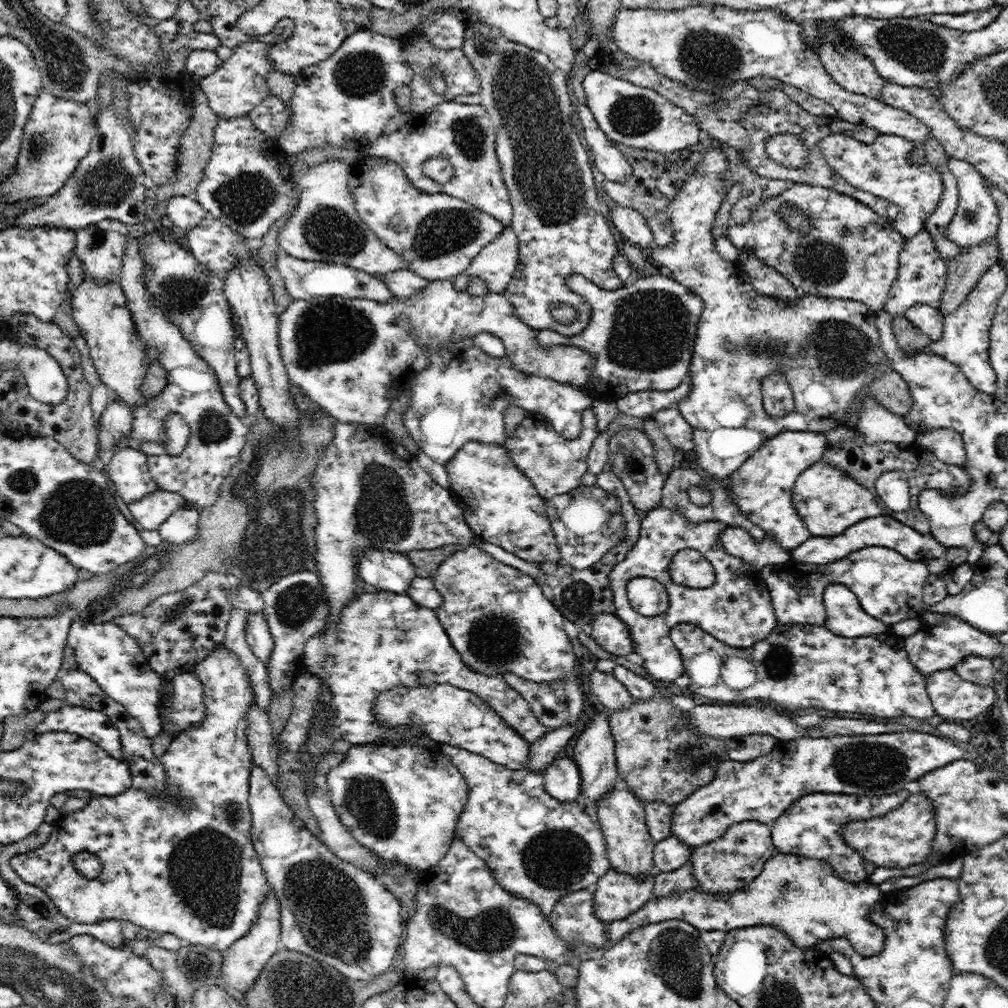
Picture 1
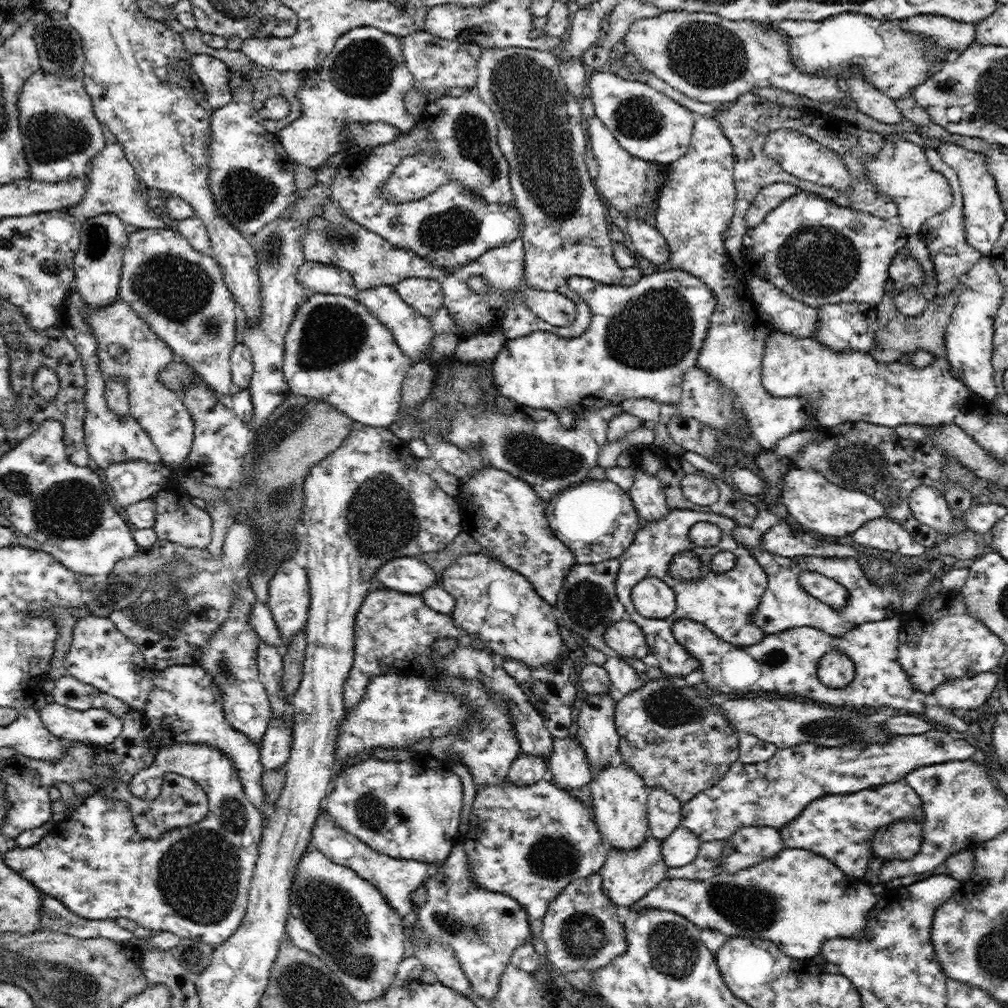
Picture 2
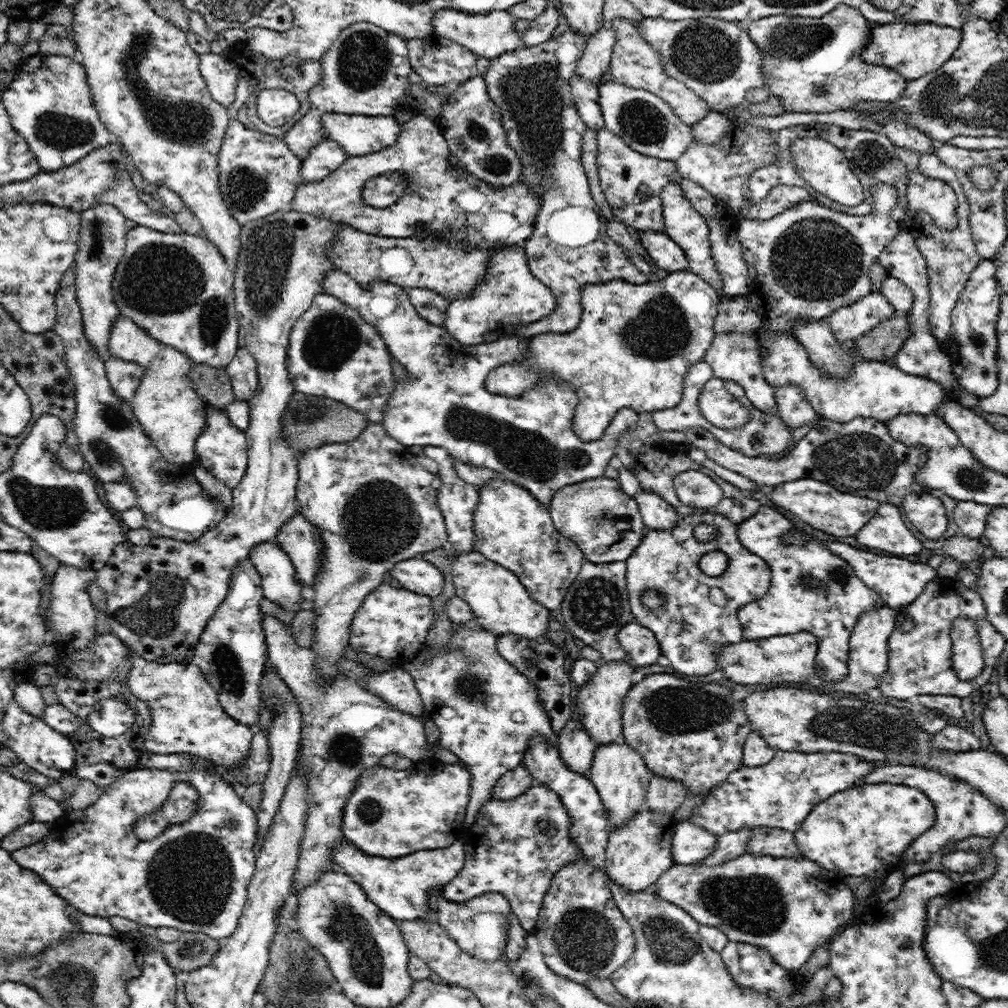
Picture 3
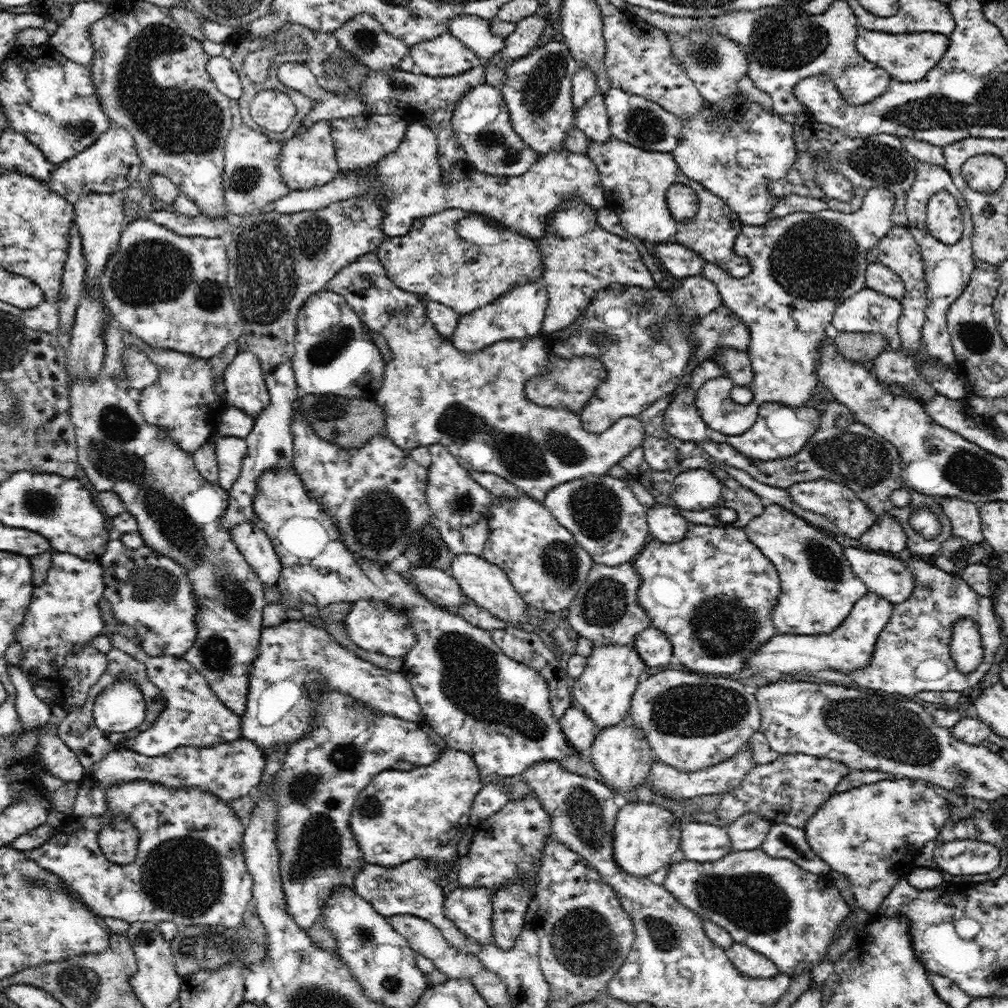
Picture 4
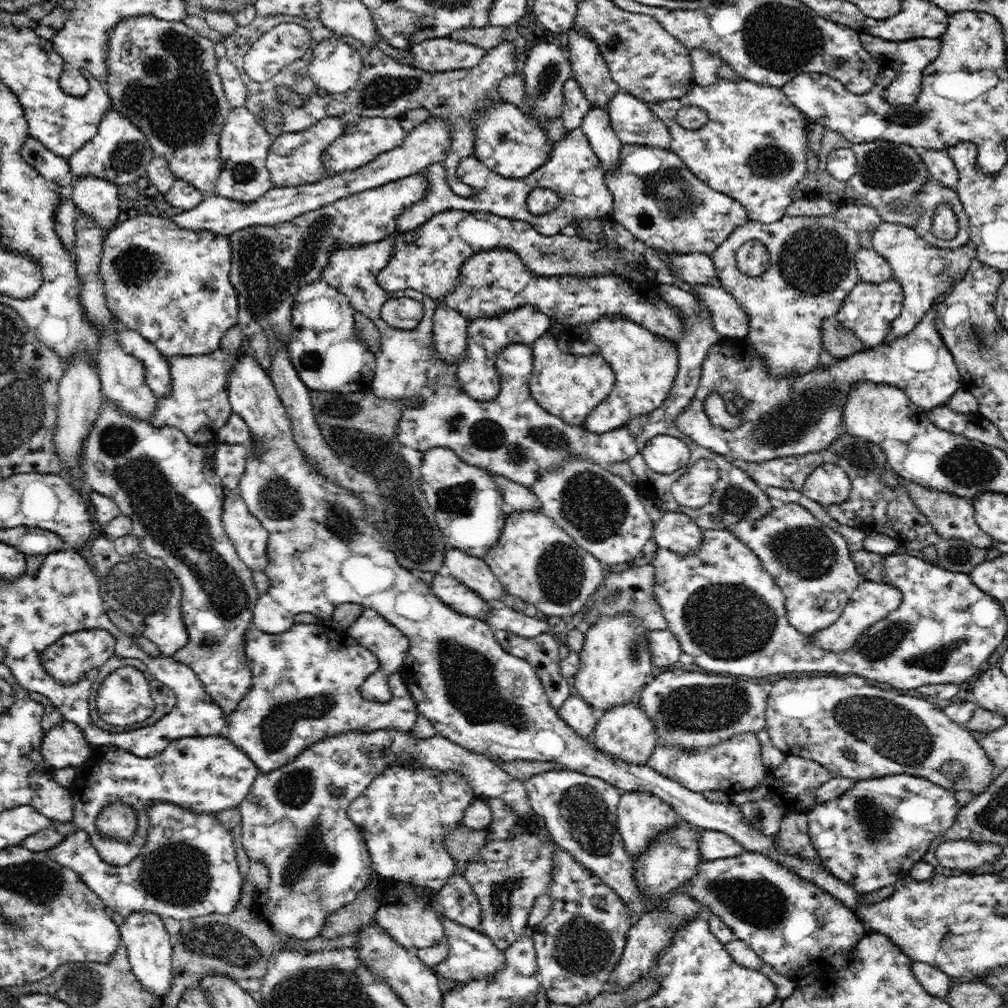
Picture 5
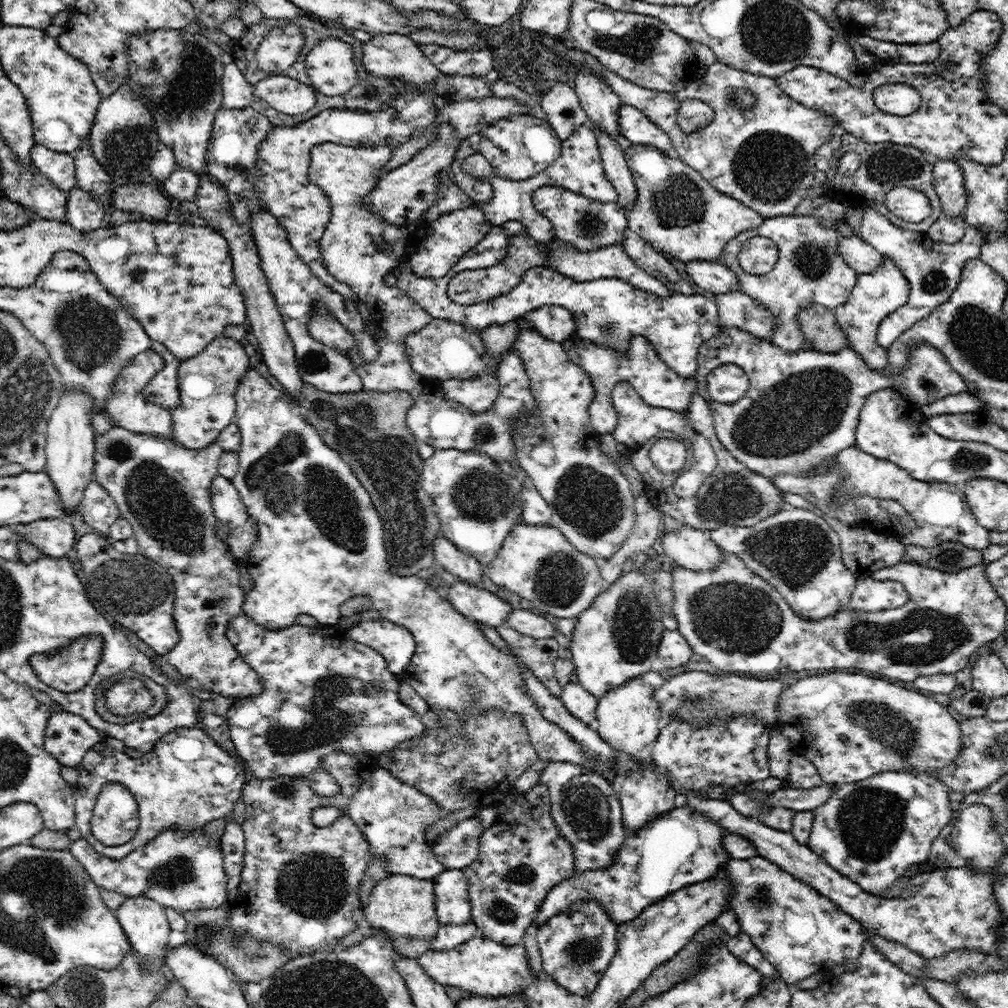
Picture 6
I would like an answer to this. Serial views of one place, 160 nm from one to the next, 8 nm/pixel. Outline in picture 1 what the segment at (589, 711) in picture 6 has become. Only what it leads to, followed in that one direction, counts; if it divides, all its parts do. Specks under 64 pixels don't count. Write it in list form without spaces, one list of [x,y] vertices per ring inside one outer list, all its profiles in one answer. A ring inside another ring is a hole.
[[[573,756],[554,759],[543,771],[546,791],[562,802],[574,802],[581,794],[582,777]]]

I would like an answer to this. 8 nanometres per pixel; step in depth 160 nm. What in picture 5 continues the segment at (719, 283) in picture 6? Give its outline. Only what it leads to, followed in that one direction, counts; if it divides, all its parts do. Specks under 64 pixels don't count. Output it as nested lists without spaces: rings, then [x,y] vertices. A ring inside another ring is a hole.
[[[689,253],[684,255],[671,255],[672,269],[683,279],[683,282],[692,287],[698,285],[719,284],[718,273],[711,255],[702,253]]]

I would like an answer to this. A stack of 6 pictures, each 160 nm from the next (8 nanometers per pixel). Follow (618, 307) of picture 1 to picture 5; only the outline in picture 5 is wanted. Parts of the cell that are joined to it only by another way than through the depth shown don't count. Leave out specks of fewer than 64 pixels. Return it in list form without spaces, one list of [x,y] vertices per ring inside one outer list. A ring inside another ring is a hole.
[[[721,284],[698,285],[697,299],[712,317],[715,331],[722,337],[746,337],[750,328],[748,315],[736,298]],[[610,316],[593,323],[564,326],[555,337],[562,352],[584,356],[600,353],[615,373],[610,394],[586,417],[585,428],[589,431],[603,435],[624,427],[630,418],[660,409],[669,397],[678,373],[677,346],[668,339],[653,336],[642,325]]]

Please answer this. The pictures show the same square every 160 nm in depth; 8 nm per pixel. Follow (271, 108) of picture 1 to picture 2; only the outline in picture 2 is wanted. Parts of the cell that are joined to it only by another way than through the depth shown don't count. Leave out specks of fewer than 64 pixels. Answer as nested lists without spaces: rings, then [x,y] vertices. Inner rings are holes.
[[[260,68],[258,80],[252,80],[254,84],[254,111],[260,114],[264,102],[272,96],[283,96],[290,103],[290,112],[280,120],[261,118],[260,123],[270,132],[278,134],[281,129],[288,126],[301,115],[301,104],[297,92],[302,84],[306,84],[311,71],[282,71],[270,68]]]

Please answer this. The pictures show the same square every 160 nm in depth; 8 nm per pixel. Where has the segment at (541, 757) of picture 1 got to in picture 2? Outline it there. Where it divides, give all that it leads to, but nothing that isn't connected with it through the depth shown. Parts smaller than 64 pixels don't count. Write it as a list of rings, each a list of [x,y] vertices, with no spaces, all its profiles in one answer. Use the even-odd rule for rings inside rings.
[[[521,753],[509,767],[507,782],[513,786],[530,786],[548,775],[548,767],[538,756]]]

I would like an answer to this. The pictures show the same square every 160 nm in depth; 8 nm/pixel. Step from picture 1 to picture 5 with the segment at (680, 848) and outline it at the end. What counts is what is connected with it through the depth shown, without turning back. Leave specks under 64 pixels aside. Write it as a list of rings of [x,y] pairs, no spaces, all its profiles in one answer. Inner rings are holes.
[[[702,830],[699,840],[702,860],[729,859],[742,854],[744,848],[729,834],[720,831]]]

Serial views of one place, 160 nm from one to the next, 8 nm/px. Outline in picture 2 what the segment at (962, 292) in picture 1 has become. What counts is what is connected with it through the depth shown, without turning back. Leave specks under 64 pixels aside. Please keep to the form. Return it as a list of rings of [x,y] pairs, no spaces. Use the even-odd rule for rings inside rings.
[[[892,280],[886,281],[884,284],[884,293],[882,301],[875,306],[878,314],[878,330],[874,336],[874,346],[869,354],[877,362],[882,364],[898,361],[904,353],[916,352],[918,348],[931,352],[936,357],[946,357],[945,345],[945,328],[950,322],[950,317],[956,309],[960,296],[962,295],[962,286],[964,282],[960,282],[950,291],[950,296],[937,296],[934,301],[930,301],[927,310],[919,316],[906,316],[901,314],[895,306],[891,290],[896,285]]]

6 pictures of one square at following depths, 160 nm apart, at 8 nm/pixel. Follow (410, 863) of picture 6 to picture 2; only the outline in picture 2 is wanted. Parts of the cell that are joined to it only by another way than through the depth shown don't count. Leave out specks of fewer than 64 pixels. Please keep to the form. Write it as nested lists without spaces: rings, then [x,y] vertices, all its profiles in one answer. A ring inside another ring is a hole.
[[[430,753],[414,754],[409,761],[373,758],[341,768],[323,803],[334,821],[357,836],[369,848],[394,859],[420,860],[428,864],[442,863],[450,856],[456,842],[460,810],[464,804],[463,785],[447,759],[434,758]]]

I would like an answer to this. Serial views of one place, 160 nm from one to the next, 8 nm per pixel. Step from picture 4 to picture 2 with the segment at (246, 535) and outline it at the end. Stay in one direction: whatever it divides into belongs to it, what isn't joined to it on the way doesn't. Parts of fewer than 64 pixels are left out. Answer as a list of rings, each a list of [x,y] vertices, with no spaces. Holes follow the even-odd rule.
[[[284,559],[284,562],[274,572],[272,580],[268,584],[268,592],[267,607],[273,614],[277,629],[280,631],[282,637],[282,642],[290,644],[290,638],[298,631],[304,631],[306,628],[308,610],[310,608],[310,585],[307,571],[302,569],[294,559]]]

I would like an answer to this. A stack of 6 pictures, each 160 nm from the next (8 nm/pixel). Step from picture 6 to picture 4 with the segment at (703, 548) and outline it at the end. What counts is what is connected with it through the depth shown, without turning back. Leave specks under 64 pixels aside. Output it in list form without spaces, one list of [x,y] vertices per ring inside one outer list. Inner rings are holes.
[[[656,503],[648,508],[647,523],[651,539],[670,544],[682,540],[690,528],[690,521],[675,504]]]

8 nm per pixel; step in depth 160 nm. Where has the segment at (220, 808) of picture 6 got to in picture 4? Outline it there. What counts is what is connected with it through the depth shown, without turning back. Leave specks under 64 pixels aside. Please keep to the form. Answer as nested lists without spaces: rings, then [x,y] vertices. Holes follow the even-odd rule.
[[[246,738],[218,744],[214,747],[187,745],[169,751],[161,756],[143,756],[134,750],[124,748],[110,752],[86,773],[80,781],[78,794],[71,814],[78,817],[105,817],[108,805],[105,801],[107,791],[114,785],[148,780],[164,784],[167,788],[196,788],[216,795],[225,803],[241,796],[254,794],[263,778],[266,761],[261,749]],[[128,819],[102,824],[98,842],[105,858],[116,864],[130,864],[138,854],[139,832]]]

